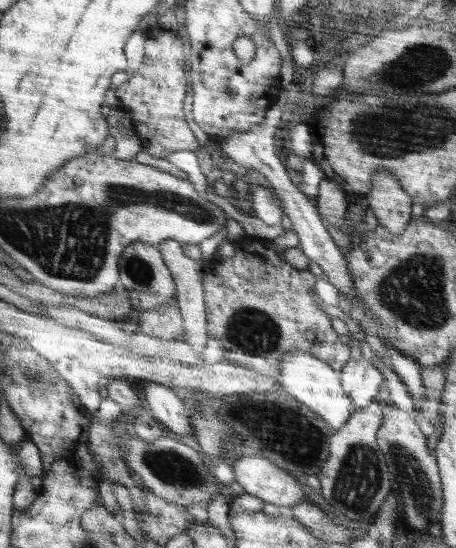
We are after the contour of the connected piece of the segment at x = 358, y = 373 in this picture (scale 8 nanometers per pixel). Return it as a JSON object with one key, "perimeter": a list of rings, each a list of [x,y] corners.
{"perimeter":[[[360,354],[348,361],[340,370],[340,384],[346,397],[350,397],[353,411],[372,404],[378,397],[382,382],[384,374]]]}

